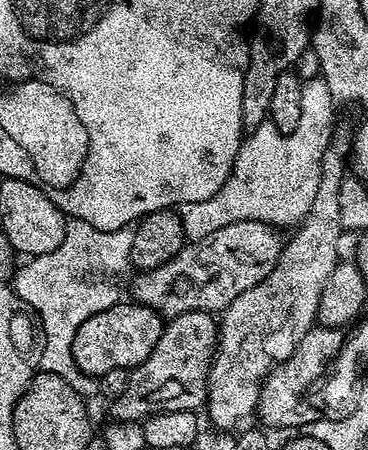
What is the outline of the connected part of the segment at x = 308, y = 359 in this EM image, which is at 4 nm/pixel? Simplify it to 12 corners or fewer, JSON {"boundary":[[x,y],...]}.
{"boundary":[[314,327],[263,378],[257,416],[271,429],[303,421],[303,392],[343,345]]}

